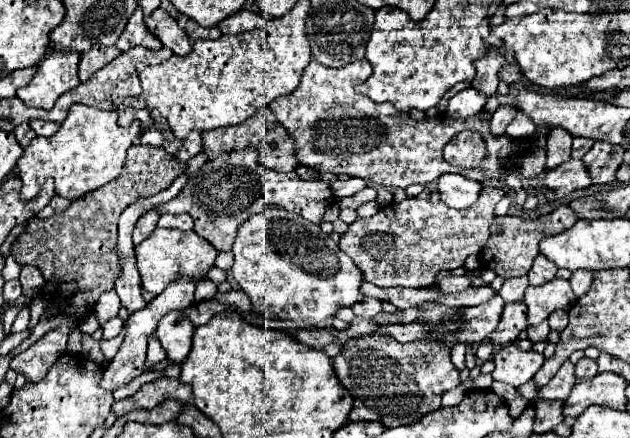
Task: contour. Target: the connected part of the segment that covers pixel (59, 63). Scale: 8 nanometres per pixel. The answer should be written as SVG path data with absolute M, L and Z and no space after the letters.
M48 51L36 65L36 75L30 85L18 89L16 97L20 97L28 107L50 109L62 93L80 83L78 63L78 51Z

